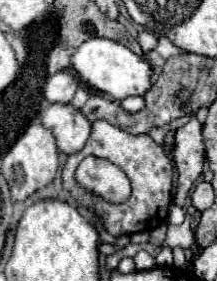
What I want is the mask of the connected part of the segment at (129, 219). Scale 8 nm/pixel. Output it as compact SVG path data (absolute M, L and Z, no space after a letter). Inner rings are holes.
M99 119L99 121L91 123L91 135L89 135L85 147L79 153L75 153L67 159L67 163L63 167L63 173L61 173L61 179L63 179L63 189L67 193L71 193L71 197L79 205L83 205L87 209L93 209L103 219L105 229L113 237L119 237L119 235L131 235L131 233L137 233L137 231L151 231L167 219L169 205L171 205L171 187L173 187L173 161L165 153L163 145L155 143L149 135L131 135L131 133L125 133L119 127L113 127L111 123ZM87 155L103 157L103 159L115 163L129 177L131 197L125 203L113 205L113 203L103 201L101 197L87 195L87 191L83 191L75 183L75 177L73 177L75 167Z

